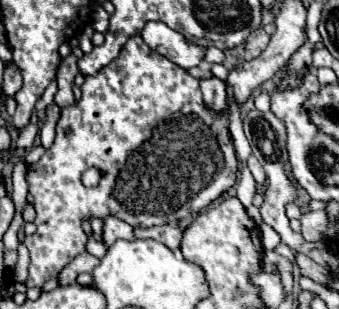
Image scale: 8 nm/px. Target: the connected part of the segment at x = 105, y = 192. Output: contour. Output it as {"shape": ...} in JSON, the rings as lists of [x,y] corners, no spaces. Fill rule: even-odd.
{"shape":[[[140,36],[130,38],[120,56],[104,66],[96,76],[86,78],[82,84],[82,98],[62,110],[54,144],[36,164],[28,168],[26,180],[30,184],[30,194],[34,196],[36,208],[36,232],[24,240],[32,258],[26,280],[28,288],[42,286],[86,250],[86,234],[82,230],[84,220],[116,216],[134,228],[170,224],[200,212],[222,192],[234,186],[238,160],[228,136],[228,116],[220,116],[218,120],[212,114],[214,120],[204,120],[204,112],[210,110],[204,110],[202,106],[198,80],[184,68],[172,64],[168,58],[152,52]],[[92,166],[104,170],[104,176],[98,186],[86,188],[80,182],[80,176]]]}

